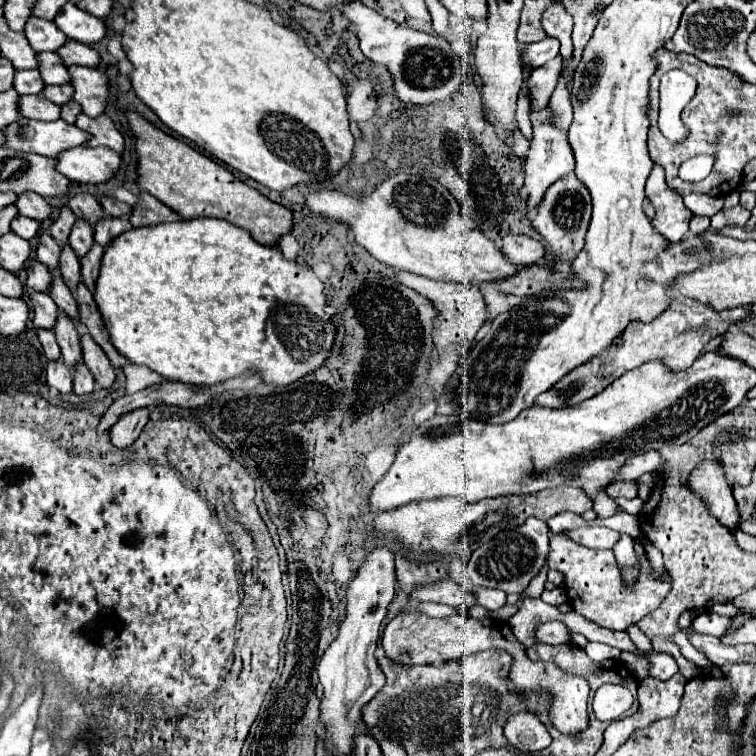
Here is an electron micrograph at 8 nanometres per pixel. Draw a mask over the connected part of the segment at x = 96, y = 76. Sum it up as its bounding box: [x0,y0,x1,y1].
[68,66,108,118]

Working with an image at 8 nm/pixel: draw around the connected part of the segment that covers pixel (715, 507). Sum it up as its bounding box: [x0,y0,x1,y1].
[688,460,738,528]

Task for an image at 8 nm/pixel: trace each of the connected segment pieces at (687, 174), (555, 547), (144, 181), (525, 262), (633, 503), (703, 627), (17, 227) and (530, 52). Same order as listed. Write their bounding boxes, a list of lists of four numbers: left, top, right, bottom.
[[678,155,714,181],[547,534,672,630],[126,112,292,246],[502,234,544,266],[615,497,644,515],[692,612,730,636],[10,216,40,240],[522,38,560,70]]

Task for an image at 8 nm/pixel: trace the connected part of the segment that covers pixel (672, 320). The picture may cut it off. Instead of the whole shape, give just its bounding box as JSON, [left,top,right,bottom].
[536,298,752,408]

